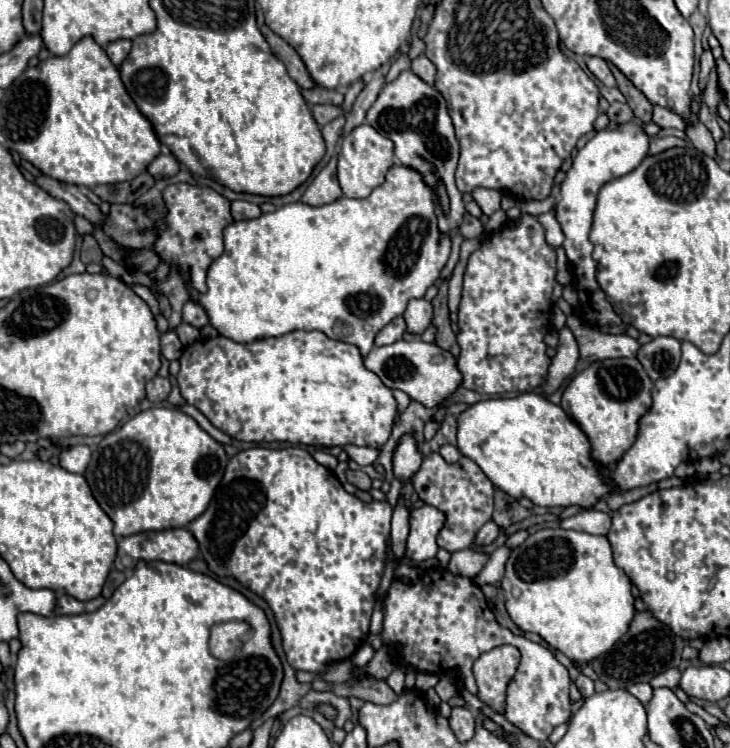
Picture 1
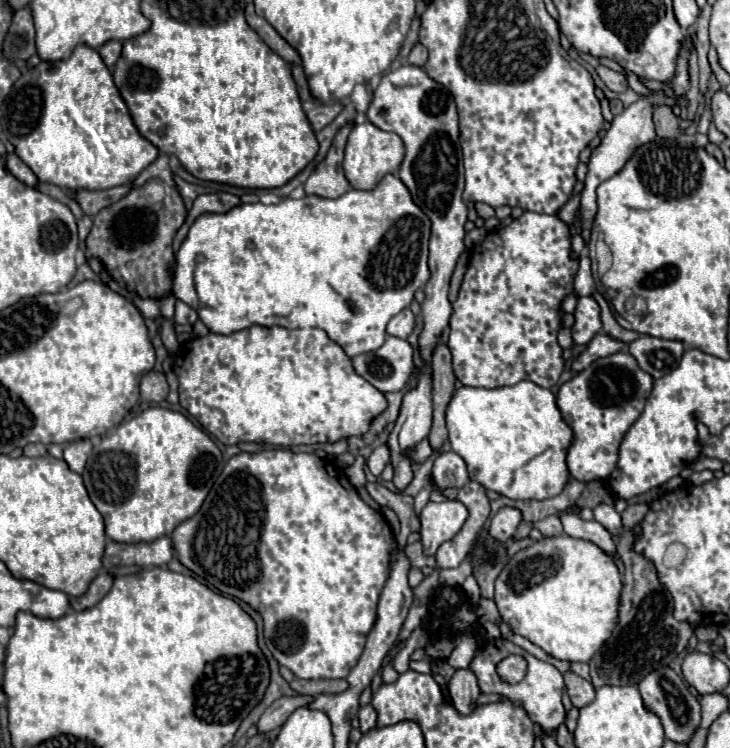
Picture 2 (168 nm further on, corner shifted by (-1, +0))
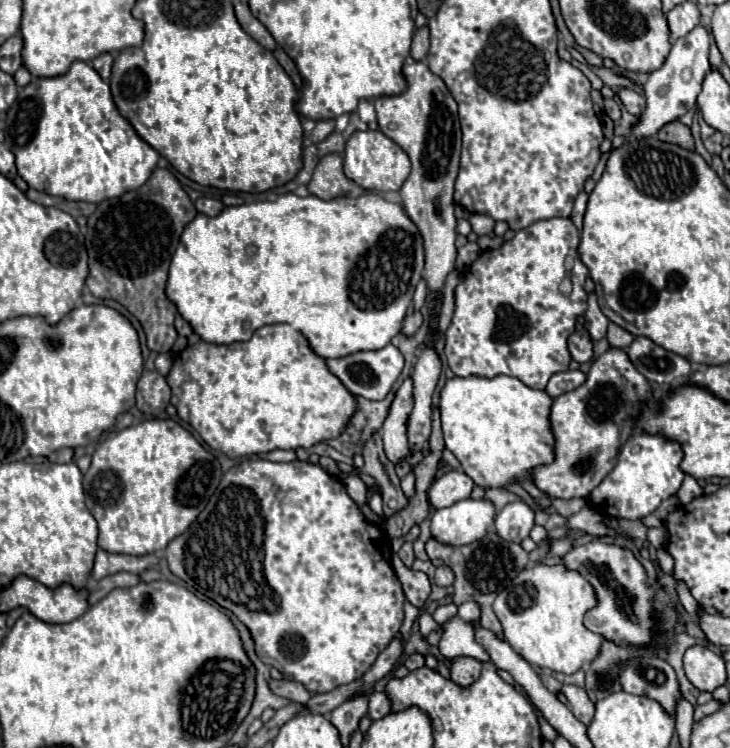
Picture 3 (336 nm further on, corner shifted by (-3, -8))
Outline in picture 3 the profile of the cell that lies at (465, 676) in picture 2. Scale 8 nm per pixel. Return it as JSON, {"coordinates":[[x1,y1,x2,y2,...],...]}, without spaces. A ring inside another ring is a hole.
{"coordinates":[[470,658,452,660,452,668,450,668,452,682,462,688,468,688,478,680,480,668,482,668,482,664,478,660,470,660]]}

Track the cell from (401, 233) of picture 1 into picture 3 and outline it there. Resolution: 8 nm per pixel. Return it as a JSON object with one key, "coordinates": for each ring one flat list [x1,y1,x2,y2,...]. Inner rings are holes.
{"coordinates":[[364,192,358,198,334,198,330,202,320,200,316,196,306,196,298,198,296,194,282,194,274,202,252,202,252,204,242,204,242,206,230,206,224,208,216,218,210,218,206,214,198,214,182,232,178,252,174,252,172,264,170,264,170,276,168,276,168,286,166,294,170,300,176,304,178,312,190,320,190,326,194,328,196,334,200,334,202,340,212,342,212,344,232,344,232,342,246,342,250,340,252,332,268,326,268,324,290,324,292,328,300,330,314,352,322,358,344,358,356,352,364,350,380,350,390,340,400,332,402,320,406,316,408,306,412,304,412,296,416,290,416,284,420,282,424,272,424,240,422,234,418,232,418,226,406,216,402,204,390,202,382,198,380,194,374,192],[248,244,258,246,256,256,248,258,244,254,244,248]]}

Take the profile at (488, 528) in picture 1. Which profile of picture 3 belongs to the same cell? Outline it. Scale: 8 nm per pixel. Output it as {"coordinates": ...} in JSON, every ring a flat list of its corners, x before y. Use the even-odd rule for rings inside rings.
{"coordinates":[[526,502,506,504,504,510,498,512,494,526,498,536,506,542,522,542,534,526,534,512]]}

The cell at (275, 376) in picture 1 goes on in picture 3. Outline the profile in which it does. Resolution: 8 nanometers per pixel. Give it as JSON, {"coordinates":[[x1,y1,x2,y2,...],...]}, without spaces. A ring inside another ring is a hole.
{"coordinates":[[288,324,262,326,248,342,210,344,200,340,176,356,166,380,172,388,172,404,178,416,188,422,210,448,224,452,228,458,264,454,276,448,310,448,338,438,358,410,356,396,328,370,326,360,310,348,304,334,292,330]]}

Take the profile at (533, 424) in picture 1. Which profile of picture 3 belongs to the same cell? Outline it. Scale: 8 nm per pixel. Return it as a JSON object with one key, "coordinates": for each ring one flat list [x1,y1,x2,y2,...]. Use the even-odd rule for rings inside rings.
{"coordinates":[[496,376,496,378,452,378,446,380,440,392,440,416,446,448,458,458,462,470,474,480,476,486,488,490,502,490,508,484,516,484,520,480,530,480,530,474,538,466,546,466,554,462,554,432,550,422,550,406,552,398,542,392,526,386,518,378,512,376]]}

